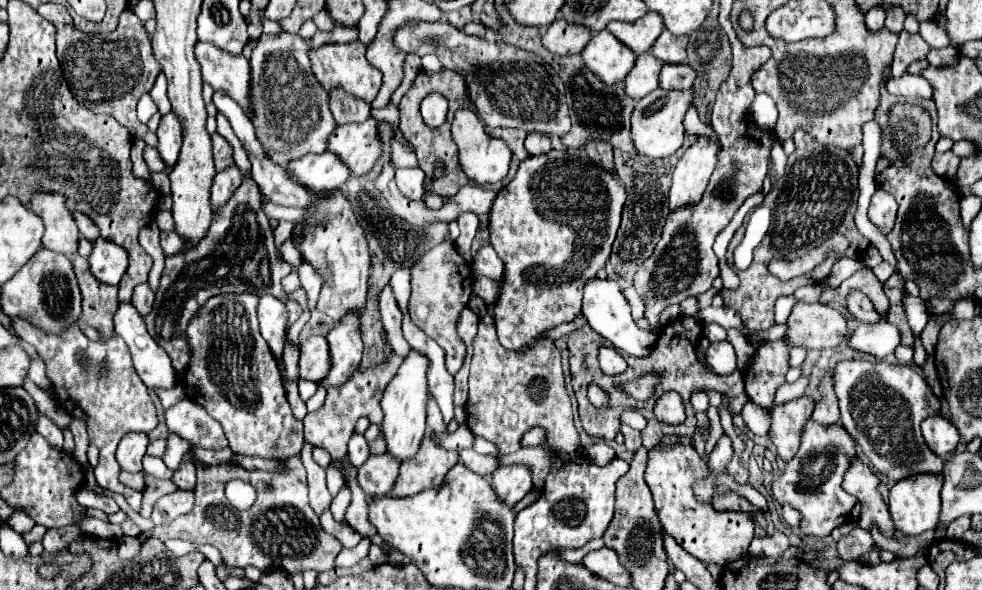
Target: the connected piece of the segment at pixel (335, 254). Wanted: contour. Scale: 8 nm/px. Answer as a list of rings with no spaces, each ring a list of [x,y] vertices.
[[[339,191],[327,193],[327,199],[323,199],[321,207],[315,211],[317,211],[315,219],[303,225],[301,249],[305,261],[311,263],[325,281],[317,301],[317,309],[329,315],[331,319],[343,319],[351,311],[363,313],[367,303],[367,287],[369,287],[367,279],[371,267],[371,257],[363,229],[357,223],[349,201]]]

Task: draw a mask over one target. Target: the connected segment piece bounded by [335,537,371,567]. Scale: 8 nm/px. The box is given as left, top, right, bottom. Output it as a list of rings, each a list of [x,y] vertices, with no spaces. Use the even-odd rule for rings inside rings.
[[[365,537],[355,549],[343,549],[341,553],[339,553],[339,557],[337,557],[337,567],[353,567],[355,563],[359,563],[361,559],[365,559],[367,557],[367,551],[369,551],[369,545],[371,545],[371,541]]]

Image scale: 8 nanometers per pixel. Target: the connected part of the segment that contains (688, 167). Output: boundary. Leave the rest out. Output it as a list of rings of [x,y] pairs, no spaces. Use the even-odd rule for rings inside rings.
[[[699,137],[697,143],[683,153],[673,171],[673,185],[669,191],[671,211],[701,201],[709,177],[717,165],[717,153],[719,145],[705,137]]]

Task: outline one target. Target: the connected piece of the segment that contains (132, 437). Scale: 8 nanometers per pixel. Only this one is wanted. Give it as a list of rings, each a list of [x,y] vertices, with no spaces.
[[[129,433],[127,437],[123,437],[123,441],[117,447],[117,463],[123,471],[129,473],[137,473],[143,469],[141,465],[141,457],[145,455],[149,437],[145,433]]]

